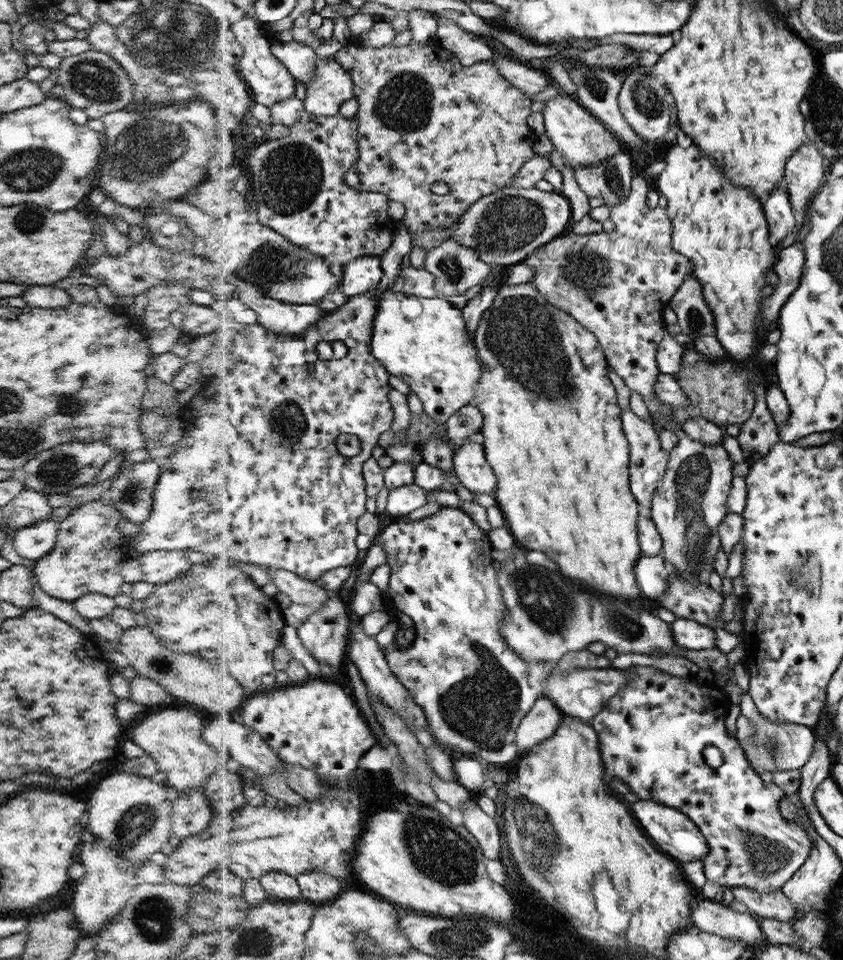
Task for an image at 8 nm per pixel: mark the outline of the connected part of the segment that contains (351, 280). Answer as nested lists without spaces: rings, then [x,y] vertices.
[[[365,256],[344,266],[342,287],[350,298],[365,299],[368,294],[380,286],[385,276],[386,271],[382,257]]]

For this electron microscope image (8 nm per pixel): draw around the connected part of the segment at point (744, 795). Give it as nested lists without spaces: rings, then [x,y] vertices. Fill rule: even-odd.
[[[636,666],[636,668],[632,667],[632,669],[628,669],[628,672],[631,674],[629,674],[626,687],[620,687],[618,693],[608,700],[608,703],[602,708],[602,711],[590,720],[593,727],[597,729],[598,736],[600,737],[601,757],[605,761],[606,772],[624,778],[624,782],[632,788],[632,792],[636,792],[642,800],[654,800],[670,808],[677,808],[697,823],[697,827],[705,835],[709,843],[709,855],[702,861],[704,874],[708,880],[717,882],[723,888],[746,887],[758,892],[778,891],[778,889],[782,888],[786,882],[789,882],[794,874],[804,866],[806,859],[812,854],[814,841],[813,837],[806,832],[806,828],[802,828],[800,824],[789,821],[782,816],[780,813],[780,800],[785,797],[784,791],[775,783],[764,786],[764,782],[758,780],[758,773],[754,771],[750,764],[749,757],[746,756],[745,749],[741,747],[740,741],[736,736],[729,734],[728,719],[735,712],[735,707],[732,705],[730,697],[726,695],[723,688],[719,688],[715,684],[696,683],[694,676],[674,676],[670,673],[660,671],[660,669],[647,666],[644,666],[644,668],[640,668],[640,666]],[[706,746],[716,746],[716,748],[720,749],[723,764],[718,768],[712,768],[704,760],[703,750]]]

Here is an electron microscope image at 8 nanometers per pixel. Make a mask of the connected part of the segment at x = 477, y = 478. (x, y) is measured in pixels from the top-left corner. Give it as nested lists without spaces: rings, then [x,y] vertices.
[[[468,437],[462,440],[455,450],[455,470],[463,482],[462,490],[474,494],[496,491],[497,476],[485,457],[483,444]]]

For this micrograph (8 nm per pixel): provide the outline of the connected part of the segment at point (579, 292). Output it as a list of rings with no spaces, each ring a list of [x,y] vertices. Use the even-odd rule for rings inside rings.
[[[634,174],[628,198],[611,208],[609,218],[616,226],[612,232],[603,231],[588,236],[573,232],[561,234],[544,247],[537,248],[522,262],[536,270],[531,282],[545,294],[549,303],[569,313],[574,320],[595,333],[605,349],[612,372],[621,376],[632,392],[642,396],[649,412],[662,416],[660,412],[665,411],[665,401],[658,399],[654,393],[658,375],[662,373],[657,360],[658,347],[668,334],[662,311],[669,306],[670,299],[677,294],[678,287],[688,278],[692,261],[673,248],[673,219],[666,209],[646,205],[651,186],[652,182],[645,176]]]

